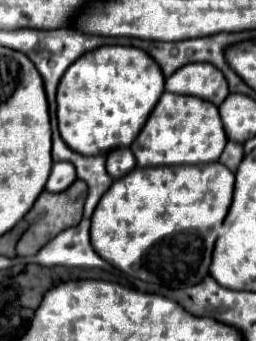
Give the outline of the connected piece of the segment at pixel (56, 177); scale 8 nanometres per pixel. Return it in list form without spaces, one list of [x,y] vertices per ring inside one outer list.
[[[55,162],[51,168],[51,176],[47,180],[45,190],[49,192],[63,192],[75,182],[75,168],[71,162]]]

